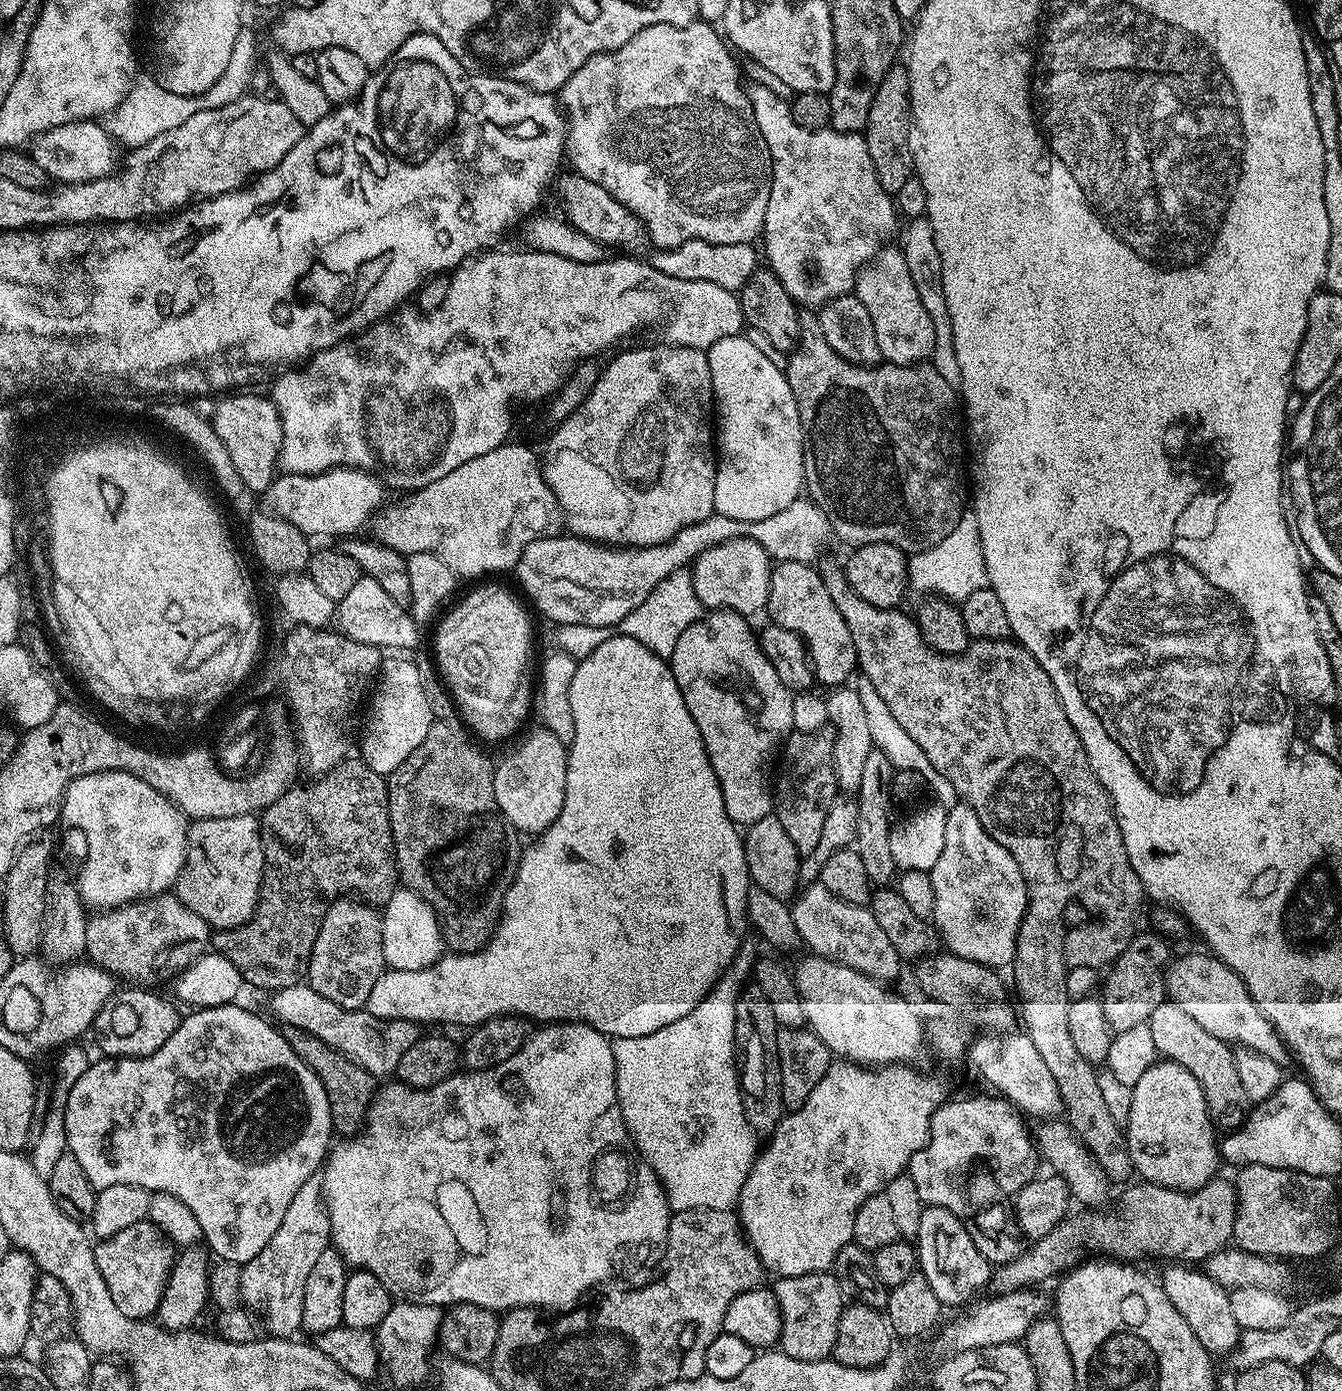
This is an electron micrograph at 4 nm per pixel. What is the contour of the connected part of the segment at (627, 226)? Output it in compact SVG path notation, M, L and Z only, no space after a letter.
M561 175L558 180L560 200L564 203L563 215L568 223L599 245L609 244L610 247L616 248L619 244L624 244L625 250L628 251L625 253L628 254L640 254L644 247L649 247L650 237L644 221L626 206L622 206L622 202L615 200L608 189L592 179L591 175L579 175L564 177Z

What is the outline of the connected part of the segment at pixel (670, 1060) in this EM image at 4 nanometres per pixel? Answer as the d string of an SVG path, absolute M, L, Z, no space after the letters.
M748 942L741 943L740 951L723 976L708 991L704 1000L698 1002L690 1014L686 1014L686 1018L670 1022L670 1026L662 1026L662 1030L654 1030L654 1034L612 1040L620 1113L628 1128L628 1135L636 1145L639 1159L645 1160L654 1170L673 1213L695 1208L731 1209L739 1201L748 1169L758 1155L758 1136L750 1122L746 1122L744 1113L736 1051L736 1000L757 959L755 946Z

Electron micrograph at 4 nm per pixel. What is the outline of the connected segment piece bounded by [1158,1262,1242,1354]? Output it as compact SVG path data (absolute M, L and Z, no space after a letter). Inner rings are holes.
M1172 1262L1167 1265L1164 1277L1159 1277L1158 1283L1164 1287L1166 1298L1174 1302L1174 1308L1186 1318L1186 1326L1194 1330L1194 1338L1202 1342L1207 1352L1231 1353L1240 1341L1242 1330L1234 1322L1234 1310L1230 1307L1229 1289L1223 1288L1214 1278L1210 1278L1207 1271L1189 1266L1184 1262Z

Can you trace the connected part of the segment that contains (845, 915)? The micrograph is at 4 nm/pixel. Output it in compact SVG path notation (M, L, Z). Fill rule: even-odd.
M818 882L807 885L791 901L790 907L799 939L808 947L805 949L842 966L850 966L850 970L858 970L872 980L892 982L888 980L899 978L900 955L890 938L886 938L882 926L878 926L878 918L874 918L871 907L842 902L842 898L830 894L830 890Z

